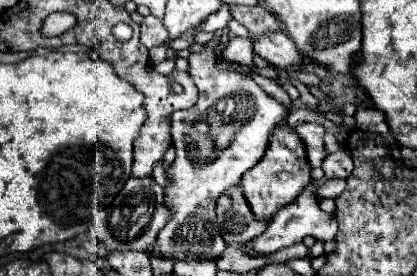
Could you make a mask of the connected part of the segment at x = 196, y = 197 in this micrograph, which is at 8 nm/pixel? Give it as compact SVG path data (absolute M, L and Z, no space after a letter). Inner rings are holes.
M213 39L199 53L191 54L191 78L199 90L199 100L193 108L171 116L171 136L177 158L167 170L173 184L165 188L165 196L169 196L169 204L173 204L173 220L169 220L161 236L157 236L153 254L173 258L217 258L223 252L225 240L217 228L215 200L229 186L239 184L243 172L263 158L273 130L289 116L289 108L271 98L261 86L243 84L243 76L217 70L213 48L218 42ZM197 136L205 136L211 148L197 148ZM215 138L223 140L227 146L217 148Z

